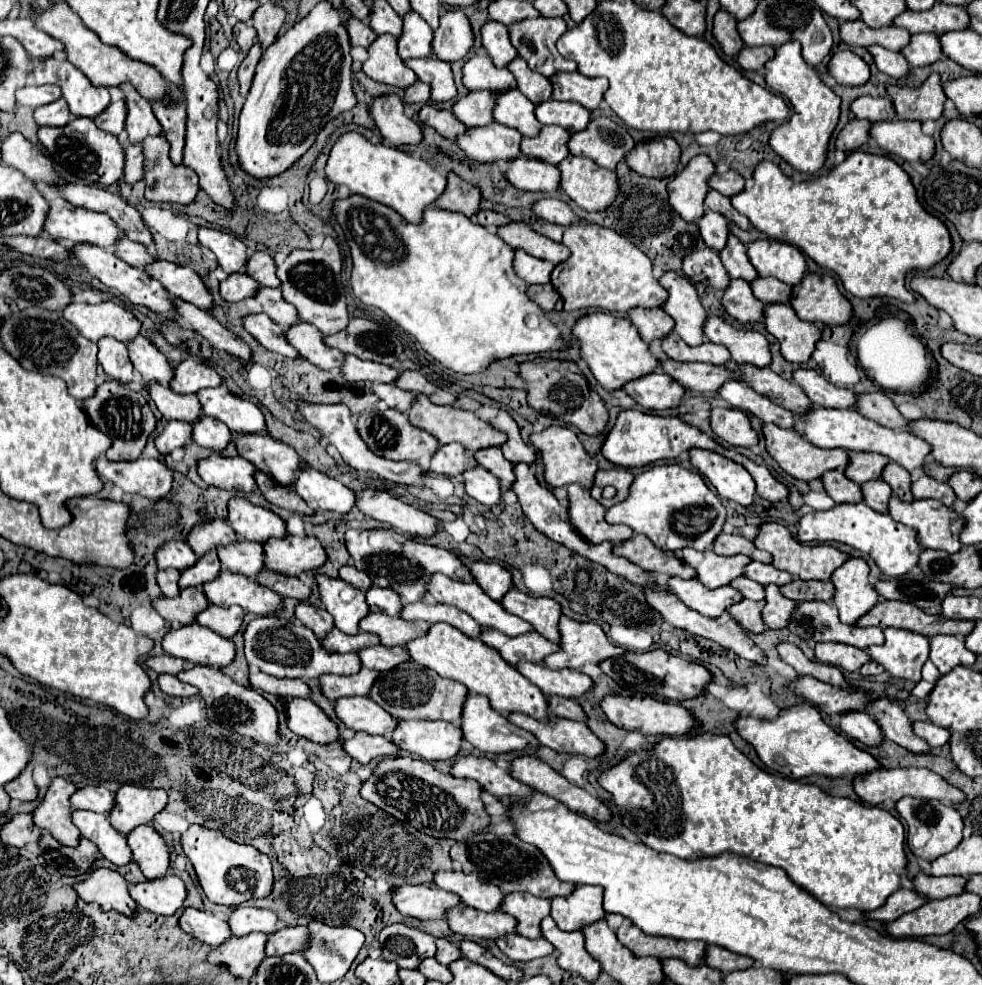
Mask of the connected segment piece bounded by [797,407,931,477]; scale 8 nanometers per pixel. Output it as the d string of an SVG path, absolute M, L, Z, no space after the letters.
M815 407L807 415L797 417L797 423L805 427L803 437L811 441L813 445L821 449L847 449L847 451L871 451L881 453L889 457L891 461L905 467L913 477L919 477L923 473L923 465L931 453L929 443L925 443L921 437L909 433L909 431L893 431L887 427L881 427L877 421L863 417L857 411L851 409L823 409Z

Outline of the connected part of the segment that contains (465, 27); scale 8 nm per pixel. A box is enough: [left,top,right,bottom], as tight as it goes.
[433,9,473,61]

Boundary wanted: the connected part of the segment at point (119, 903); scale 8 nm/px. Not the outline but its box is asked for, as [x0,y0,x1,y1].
[75,869,137,917]

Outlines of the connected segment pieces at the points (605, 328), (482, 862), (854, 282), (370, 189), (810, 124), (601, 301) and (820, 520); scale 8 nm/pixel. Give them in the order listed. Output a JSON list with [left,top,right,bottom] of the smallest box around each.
[[573,313,661,391],[451,833,575,899],[731,151,951,303],[325,131,447,223],[765,41,841,173],[551,223,667,313],[797,503,923,577]]

